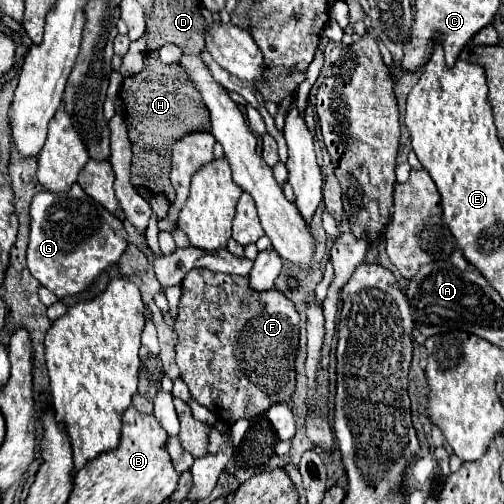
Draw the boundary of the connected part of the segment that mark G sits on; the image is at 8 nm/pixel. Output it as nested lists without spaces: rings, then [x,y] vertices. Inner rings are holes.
[[[76,183],[68,193],[40,191],[30,203],[30,237],[26,263],[30,273],[58,299],[76,295],[126,251],[126,231],[120,219],[88,197]]]

